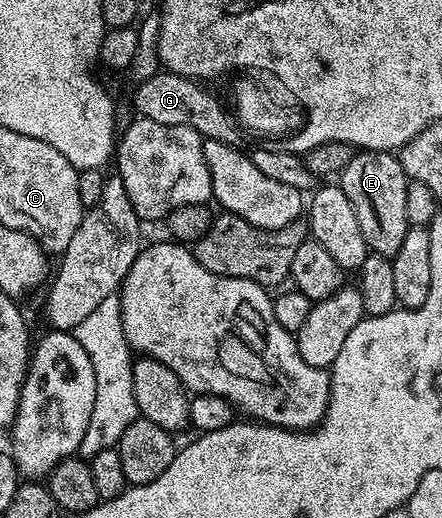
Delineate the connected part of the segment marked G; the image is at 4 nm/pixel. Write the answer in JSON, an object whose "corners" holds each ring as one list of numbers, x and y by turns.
{"corners":[[161,70,152,77,139,82,135,88,134,105,141,118,157,121,160,125,188,125,200,132,203,139,241,144,244,132,238,126,233,114,226,115,226,107,214,95,205,91,205,86,180,74]]}

